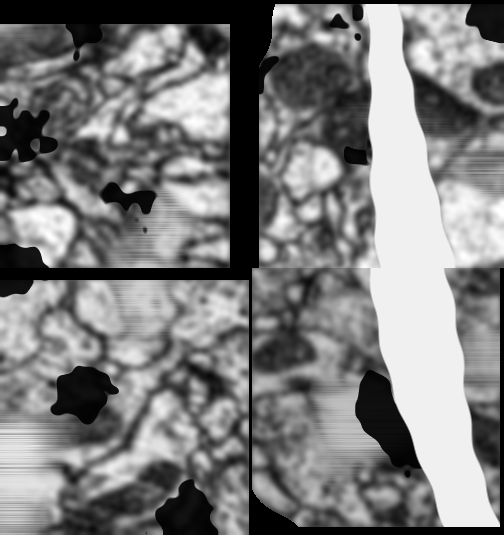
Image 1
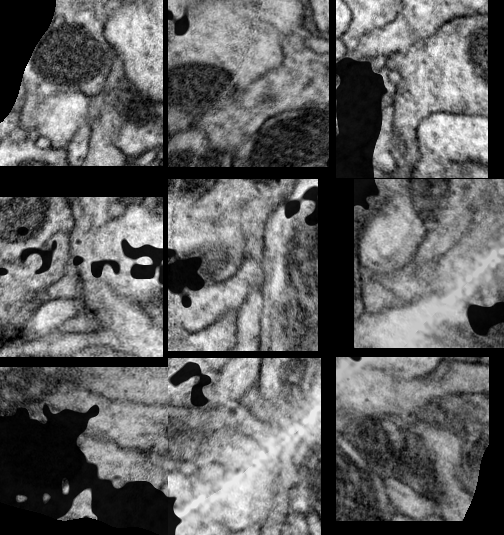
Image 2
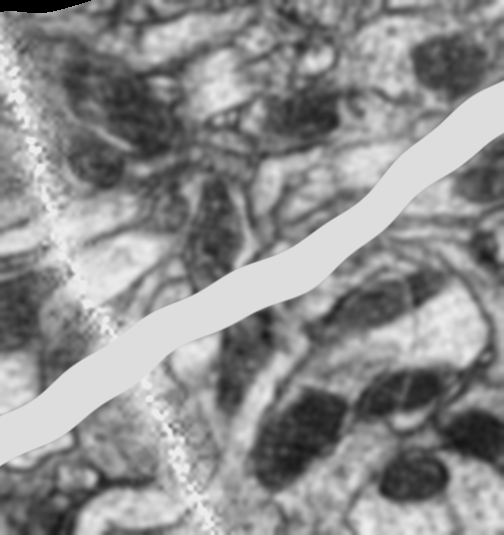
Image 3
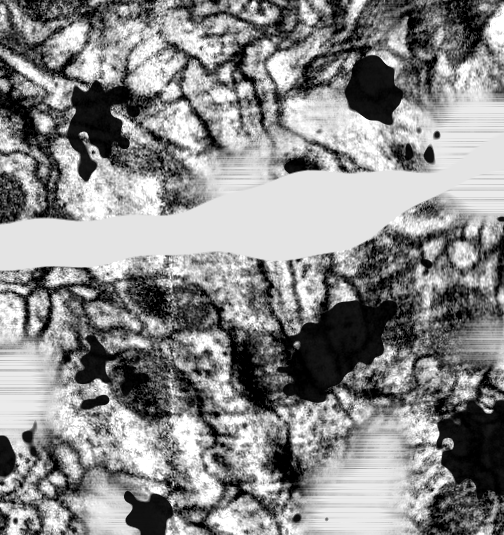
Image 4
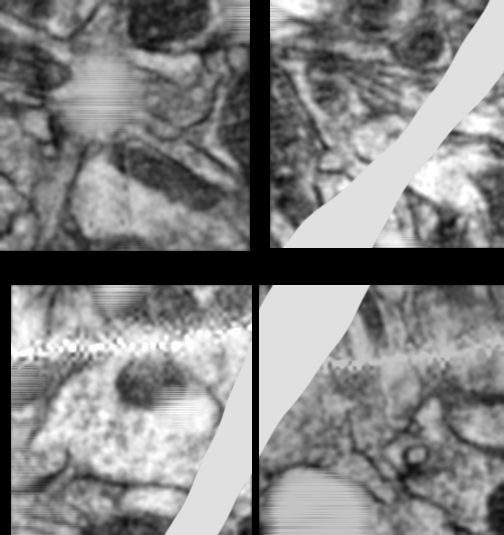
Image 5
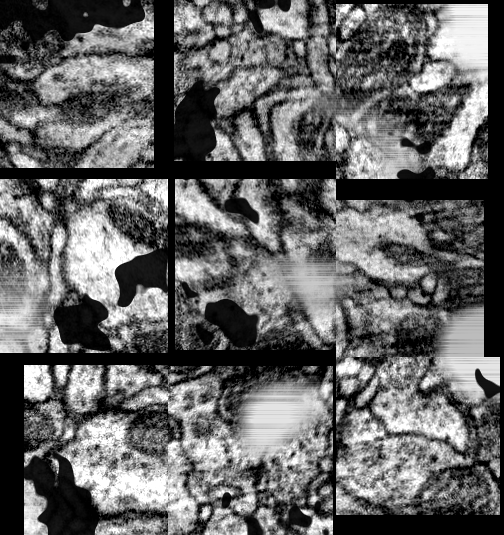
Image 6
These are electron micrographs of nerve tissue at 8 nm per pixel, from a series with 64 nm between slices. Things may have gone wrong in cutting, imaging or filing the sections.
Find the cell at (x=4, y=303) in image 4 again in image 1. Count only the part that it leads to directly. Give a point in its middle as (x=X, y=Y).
(x=307, y=168)

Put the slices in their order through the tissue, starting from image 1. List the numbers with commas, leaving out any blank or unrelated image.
1, 5, 3, 2, 6, 4

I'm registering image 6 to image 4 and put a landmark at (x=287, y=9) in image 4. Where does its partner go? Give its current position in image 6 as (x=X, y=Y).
(x=286, y=46)

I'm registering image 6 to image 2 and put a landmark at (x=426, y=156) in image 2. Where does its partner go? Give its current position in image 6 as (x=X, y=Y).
(x=382, y=384)

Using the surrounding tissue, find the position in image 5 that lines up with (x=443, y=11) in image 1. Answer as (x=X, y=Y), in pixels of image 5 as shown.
(x=67, y=443)

